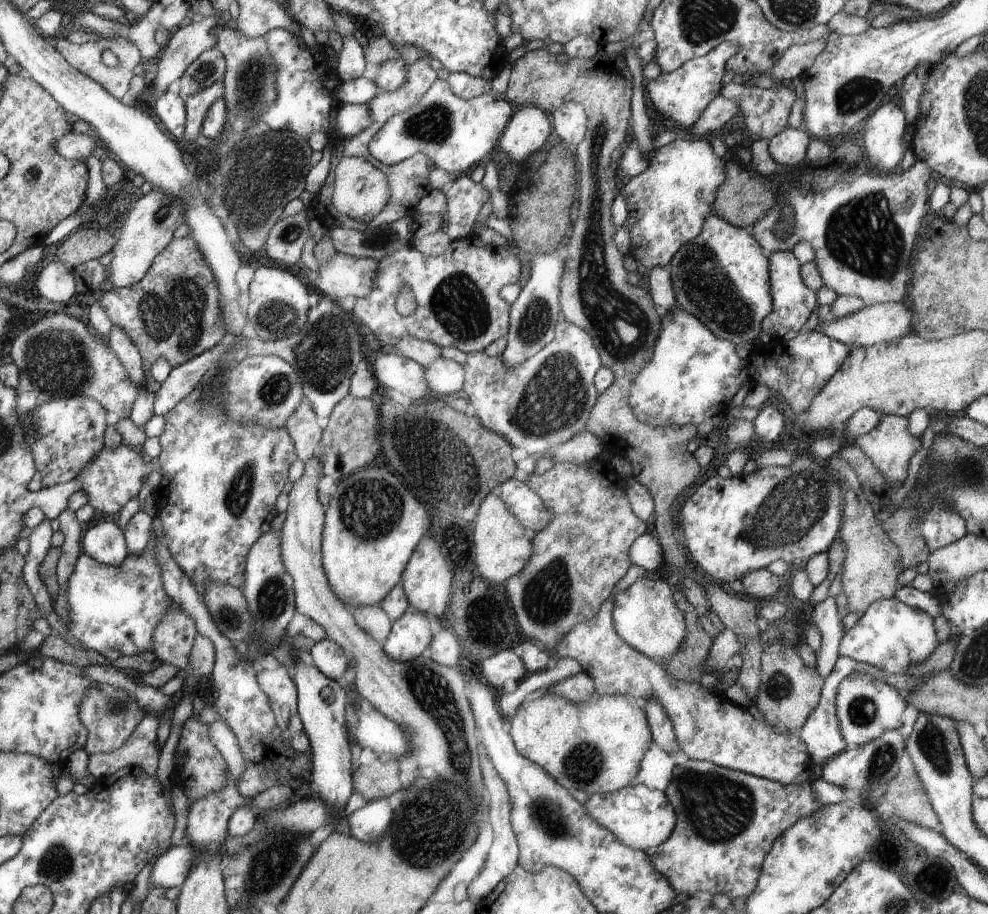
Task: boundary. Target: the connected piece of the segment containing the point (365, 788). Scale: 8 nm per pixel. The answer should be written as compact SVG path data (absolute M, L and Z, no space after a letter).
M402 759L389 762L376 760L371 765L361 765L353 773L354 791L360 792L366 799L386 799L394 792L405 787L400 781L400 763Z

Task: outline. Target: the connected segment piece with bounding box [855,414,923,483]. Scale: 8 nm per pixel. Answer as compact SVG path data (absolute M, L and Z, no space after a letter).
M883 414L880 422L868 434L859 436L855 444L866 453L876 468L893 483L902 483L907 479L910 464L923 454L921 437L914 436L909 429L909 418Z

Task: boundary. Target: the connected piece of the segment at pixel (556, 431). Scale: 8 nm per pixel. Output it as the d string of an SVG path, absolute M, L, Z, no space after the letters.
M561 319L555 326L555 337L515 369L508 369L500 357L490 357L483 351L469 353L467 357L466 364L462 365L465 370L463 390L471 412L480 417L484 428L504 436L514 448L524 448L531 456L542 455L586 428L600 395L595 387L595 376L604 366L593 336L580 325Z

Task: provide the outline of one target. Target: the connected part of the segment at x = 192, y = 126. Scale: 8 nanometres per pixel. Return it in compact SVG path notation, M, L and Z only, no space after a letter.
M222 82L214 83L214 86L208 88L208 92L197 92L196 94L187 96L187 124L186 132L183 138L187 141L193 141L202 134L203 120L206 118L206 113L213 105L215 100L223 98L224 88Z

